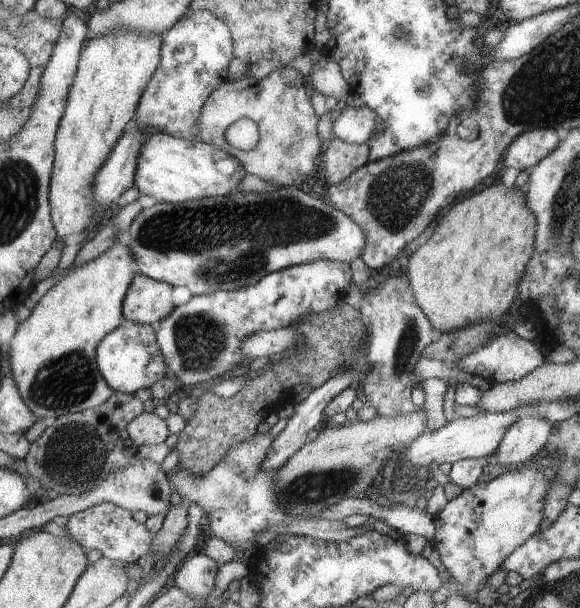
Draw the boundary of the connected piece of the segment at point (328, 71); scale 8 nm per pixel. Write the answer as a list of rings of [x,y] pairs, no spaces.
[[[322,50],[315,72],[309,75],[311,75],[313,87],[317,93],[329,96],[329,98],[337,98],[337,102],[344,106],[347,96],[351,92],[347,80],[343,78],[340,64],[337,64],[335,60],[331,60],[329,56],[325,56]]]

